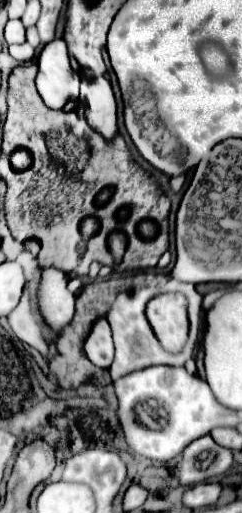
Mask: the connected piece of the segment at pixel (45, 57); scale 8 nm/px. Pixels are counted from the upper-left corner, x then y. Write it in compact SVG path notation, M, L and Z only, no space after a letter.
M49 42L39 54L37 90L43 102L53 110L61 110L69 100L77 100L79 82L79 74L73 72L69 64L69 52L65 42Z

